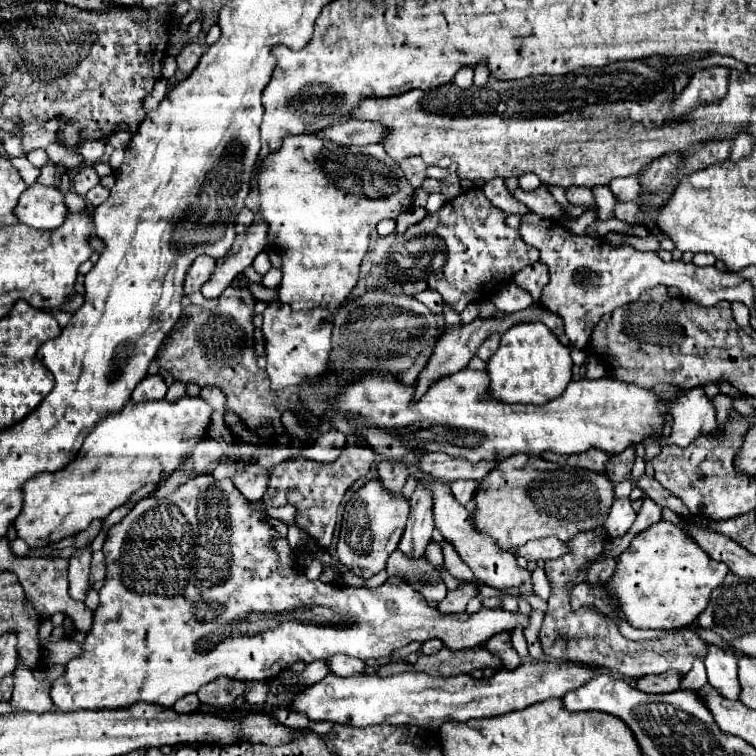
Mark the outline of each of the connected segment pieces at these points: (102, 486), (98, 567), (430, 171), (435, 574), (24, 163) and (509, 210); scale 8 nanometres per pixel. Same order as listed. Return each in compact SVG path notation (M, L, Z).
M182 396L176 402L164 400L148 400L148 402L134 402L128 400L122 412L110 414L102 418L96 428L86 436L78 456L58 472L40 472L38 476L26 482L24 492L24 506L14 522L16 532L20 538L26 540L28 546L38 546L38 542L48 544L66 536L74 536L90 526L94 520L106 518L114 508L126 504L126 500L142 486L166 480L176 468L182 466L186 460L186 452L192 450L198 442L208 438L212 430L212 408L204 398Z
M102 550L94 551L92 554L92 568L90 568L90 582L104 580L106 574L106 562L104 562L104 553Z
M452 163L452 165L448 168L441 168L437 166L430 166L426 169L426 177L427 178L436 178L437 180L441 180L452 172L456 172L457 166L456 164Z
M396 550L386 562L386 572L390 578L400 578L408 582L414 590L420 590L426 582L440 582L442 572L448 572L448 570L446 566L436 568L426 556L410 558L404 552Z
M22 156L22 158L10 158L10 160L12 160L14 168L20 172L20 176L24 178L26 184L34 184L34 182L38 180L38 176L40 176L40 168L32 166L32 164L28 162L26 156Z
M502 178L488 180L488 182L482 186L482 192L484 192L484 196L486 196L486 198L496 206L496 208L504 210L507 215L518 214L523 216L530 212L528 207L527 211L524 211L524 206L522 206L516 198L512 198L512 196L508 194L506 184L504 184Z

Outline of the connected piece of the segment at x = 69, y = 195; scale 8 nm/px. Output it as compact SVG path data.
M62 192L64 194L64 202L66 202L66 208L72 212L76 212L76 210L82 210L82 208L86 208L88 204L86 204L86 200L82 198L82 196L78 196L76 192Z

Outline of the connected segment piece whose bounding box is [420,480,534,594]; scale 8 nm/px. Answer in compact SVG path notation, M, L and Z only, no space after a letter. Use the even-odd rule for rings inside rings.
M420 480L420 484L430 484L430 488L434 490L434 526L442 532L442 536L446 540L450 540L456 548L456 552L460 554L460 558L468 564L468 568L474 572L474 576L498 590L506 590L506 588L518 588L520 594L534 594L532 588L532 580L530 580L530 572L526 568L520 568L516 564L516 558L510 552L502 552L492 540L490 536L478 532L478 528L474 528L474 516L472 512L468 512L452 494L448 484L440 484L440 482L430 482L430 480Z

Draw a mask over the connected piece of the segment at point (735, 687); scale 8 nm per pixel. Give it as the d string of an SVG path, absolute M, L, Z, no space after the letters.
M710 644L710 652L704 660L708 682L728 700L738 700L740 680L738 680L738 660L732 652L726 652Z

